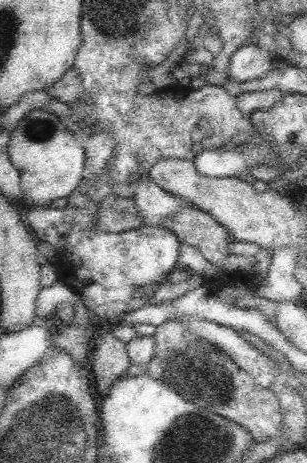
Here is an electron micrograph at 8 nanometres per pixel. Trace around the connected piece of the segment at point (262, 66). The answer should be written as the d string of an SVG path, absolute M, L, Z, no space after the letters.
M256 40L243 44L231 55L227 72L228 80L243 83L263 77L269 69L275 55L272 49L259 47Z

